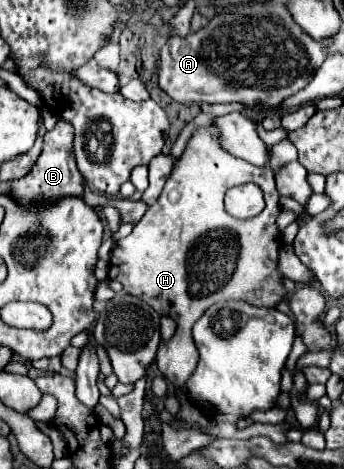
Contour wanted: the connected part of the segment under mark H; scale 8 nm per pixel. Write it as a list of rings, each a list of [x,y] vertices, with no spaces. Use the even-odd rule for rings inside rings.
[[[215,127],[197,129],[181,155],[181,159],[175,163],[171,177],[167,179],[157,203],[153,203],[141,221],[133,227],[133,231],[115,243],[115,249],[111,253],[109,271],[119,271],[117,281],[123,283],[125,293],[135,295],[149,303],[155,311],[161,315],[173,317],[177,323],[177,331],[169,341],[161,341],[157,351],[157,365],[163,377],[175,385],[183,387],[183,383],[191,377],[191,373],[197,367],[199,351],[191,337],[193,323],[215,303],[219,301],[245,301],[255,307],[275,307],[283,297],[285,289],[281,285],[281,273],[277,271],[277,257],[279,257],[279,229],[275,225],[277,215],[281,213],[279,207],[279,193],[275,187],[273,171],[271,167],[255,167],[243,159],[237,159],[229,155],[225,149],[219,147],[219,133]],[[243,183],[257,183],[265,195],[265,209],[251,217],[251,219],[235,219],[225,213],[223,197],[225,191],[243,185]]]

